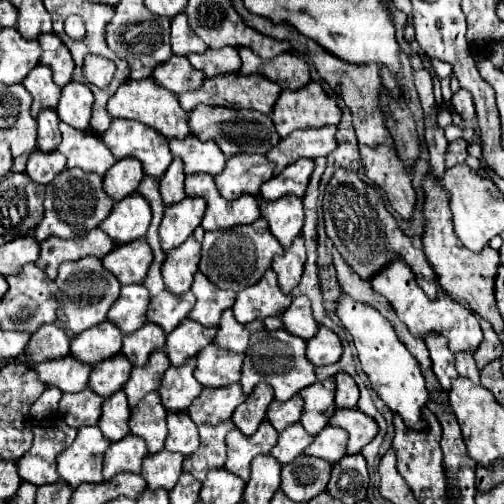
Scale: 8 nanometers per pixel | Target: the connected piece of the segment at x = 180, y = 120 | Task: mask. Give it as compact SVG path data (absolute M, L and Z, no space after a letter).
M151 76L147 80L127 80L125 84L119 86L119 90L109 98L107 102L107 112L111 116L121 116L129 120L137 120L145 126L155 128L159 134L165 138L179 138L183 140L189 134L189 124L187 124L187 112L179 106L179 100L173 92L167 92L163 86L153 84Z

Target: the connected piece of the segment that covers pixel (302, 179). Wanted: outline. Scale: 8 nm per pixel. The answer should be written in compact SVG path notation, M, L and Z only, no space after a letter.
M299 160L287 166L281 174L263 183L259 193L265 200L279 200L279 196L287 196L287 194L303 196L307 190L309 178L313 174L313 168L315 168L313 160Z

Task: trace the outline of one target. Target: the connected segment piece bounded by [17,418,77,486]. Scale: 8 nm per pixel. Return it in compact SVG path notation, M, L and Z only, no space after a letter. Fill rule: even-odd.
M49 418L33 426L33 446L23 460L17 460L19 476L35 486L51 484L59 480L57 456L61 450L73 444L77 428L63 424L59 418Z

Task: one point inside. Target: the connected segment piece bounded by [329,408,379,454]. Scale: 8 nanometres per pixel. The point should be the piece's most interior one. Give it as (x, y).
(362, 429)

